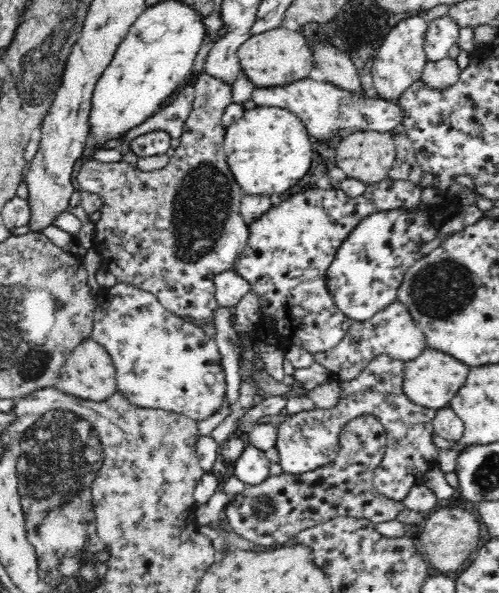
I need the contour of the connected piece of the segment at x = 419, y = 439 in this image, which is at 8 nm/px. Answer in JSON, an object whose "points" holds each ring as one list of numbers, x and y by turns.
{"points":[[378,355,372,359,368,366,355,379,338,379,335,384,339,384,339,402,335,407,329,409,305,409,295,414,288,414,285,419,277,424,277,443,276,448,280,457,279,465,282,471,289,475,303,474,323,467,331,463,338,454,340,448,340,433,345,425,353,418,364,415,373,415,385,427,387,447,385,455,376,467,373,475,373,485,377,492,387,496,395,502,395,506,404,508,402,501,408,496,414,485,421,484,426,471,437,467,439,449,433,442,433,417,435,410,425,408,412,403,403,392,403,369,404,362,400,359,393,359,390,355]]}

